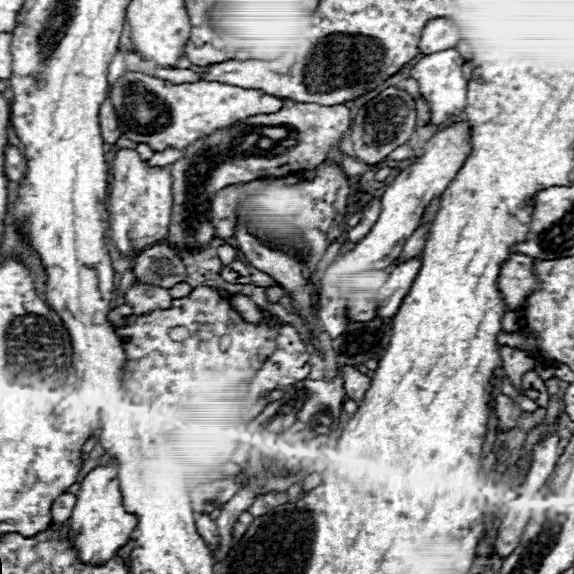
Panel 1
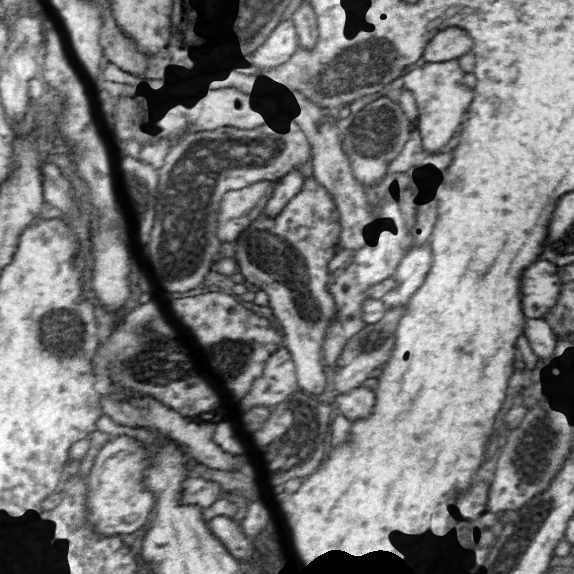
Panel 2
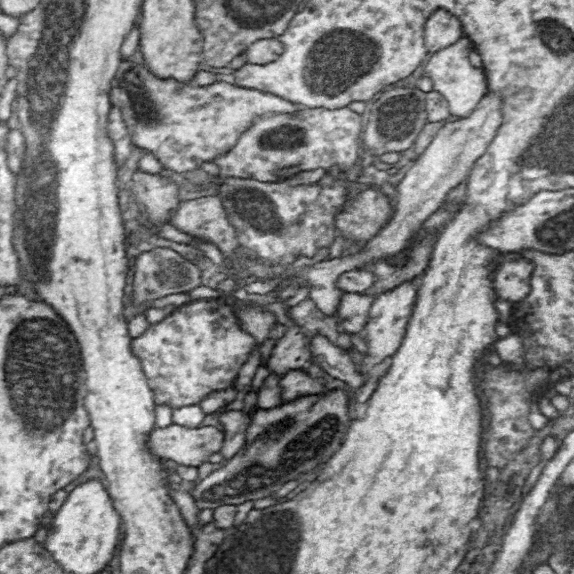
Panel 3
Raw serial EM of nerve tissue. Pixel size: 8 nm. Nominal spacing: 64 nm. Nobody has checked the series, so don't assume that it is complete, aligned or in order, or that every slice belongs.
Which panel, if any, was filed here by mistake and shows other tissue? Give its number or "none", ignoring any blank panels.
none

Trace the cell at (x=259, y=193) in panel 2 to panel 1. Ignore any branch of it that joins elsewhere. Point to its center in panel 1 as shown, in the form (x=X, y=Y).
(x=223, y=208)

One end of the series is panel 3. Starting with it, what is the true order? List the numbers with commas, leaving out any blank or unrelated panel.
3, 1, 2

